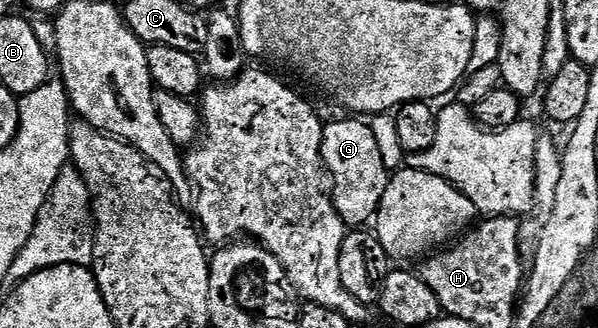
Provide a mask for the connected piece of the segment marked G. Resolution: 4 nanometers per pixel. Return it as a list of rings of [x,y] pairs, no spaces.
[[[354,117],[328,123],[322,130],[322,162],[330,178],[334,208],[343,223],[348,227],[362,227],[368,219],[373,220],[390,175],[382,163],[371,126]]]

